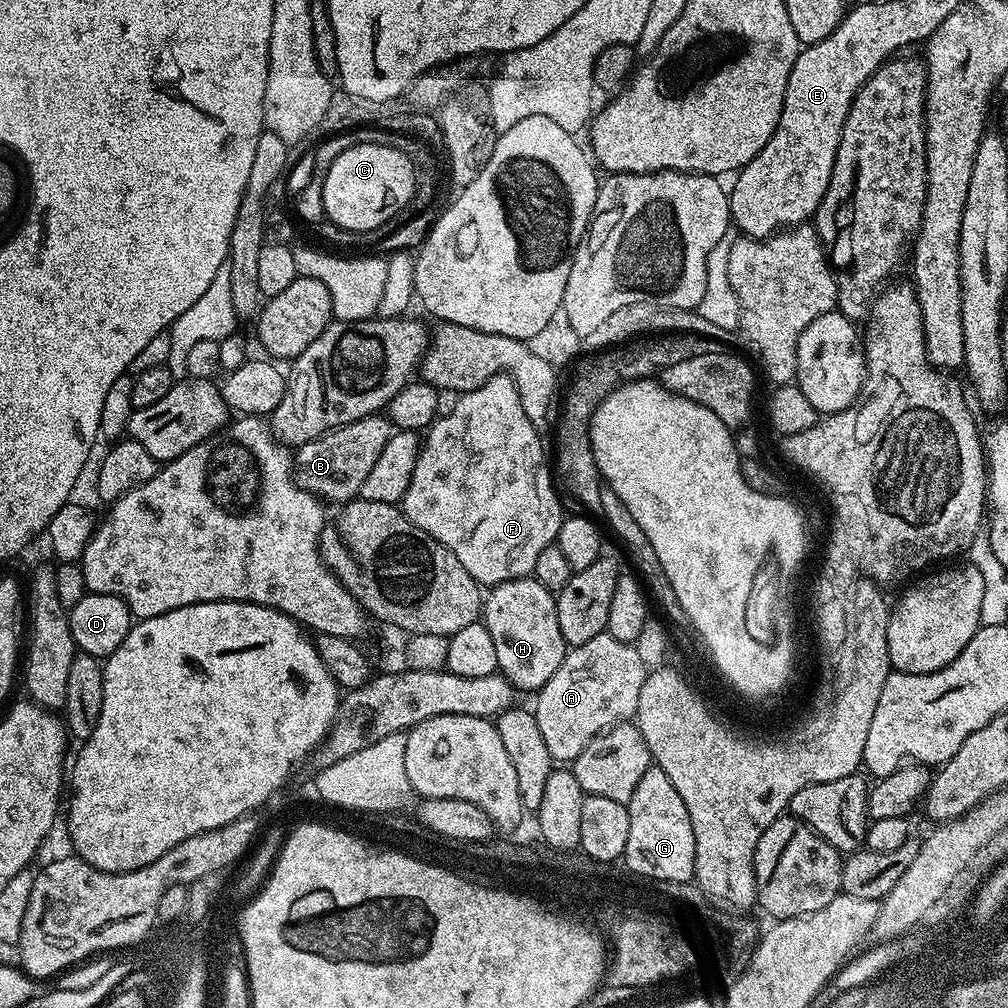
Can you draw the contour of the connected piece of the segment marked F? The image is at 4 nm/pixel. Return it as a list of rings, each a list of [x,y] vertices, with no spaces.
[[[507,374],[490,378],[482,386],[478,386],[478,390],[463,393],[457,400],[460,401],[449,412],[447,409],[443,415],[433,420],[432,425],[423,433],[420,452],[416,455],[416,465],[410,474],[410,486],[406,486],[402,501],[404,516],[410,518],[410,522],[414,522],[414,526],[426,530],[426,534],[430,534],[430,538],[434,538],[439,544],[446,546],[446,550],[450,550],[454,554],[454,558],[458,558],[458,562],[462,562],[462,566],[466,566],[468,573],[481,586],[495,586],[510,582],[512,579],[531,577],[535,570],[538,554],[542,553],[546,547],[556,543],[556,535],[566,515],[566,509],[560,505],[561,493],[554,483],[554,472],[550,467],[549,457],[548,460],[544,457],[544,444],[540,441],[539,434],[536,433],[539,432],[537,425],[532,424],[530,418],[526,418],[526,410],[522,406],[522,398],[518,394],[516,383]]]

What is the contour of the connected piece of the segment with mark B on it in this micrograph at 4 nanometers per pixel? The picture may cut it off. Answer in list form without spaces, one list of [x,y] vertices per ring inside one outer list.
[[[377,414],[358,418],[299,445],[294,452],[296,483],[329,505],[343,506],[357,499],[366,474],[374,470],[374,462],[378,462],[378,454],[386,450],[386,442],[390,442],[393,431],[394,425],[387,415]]]

